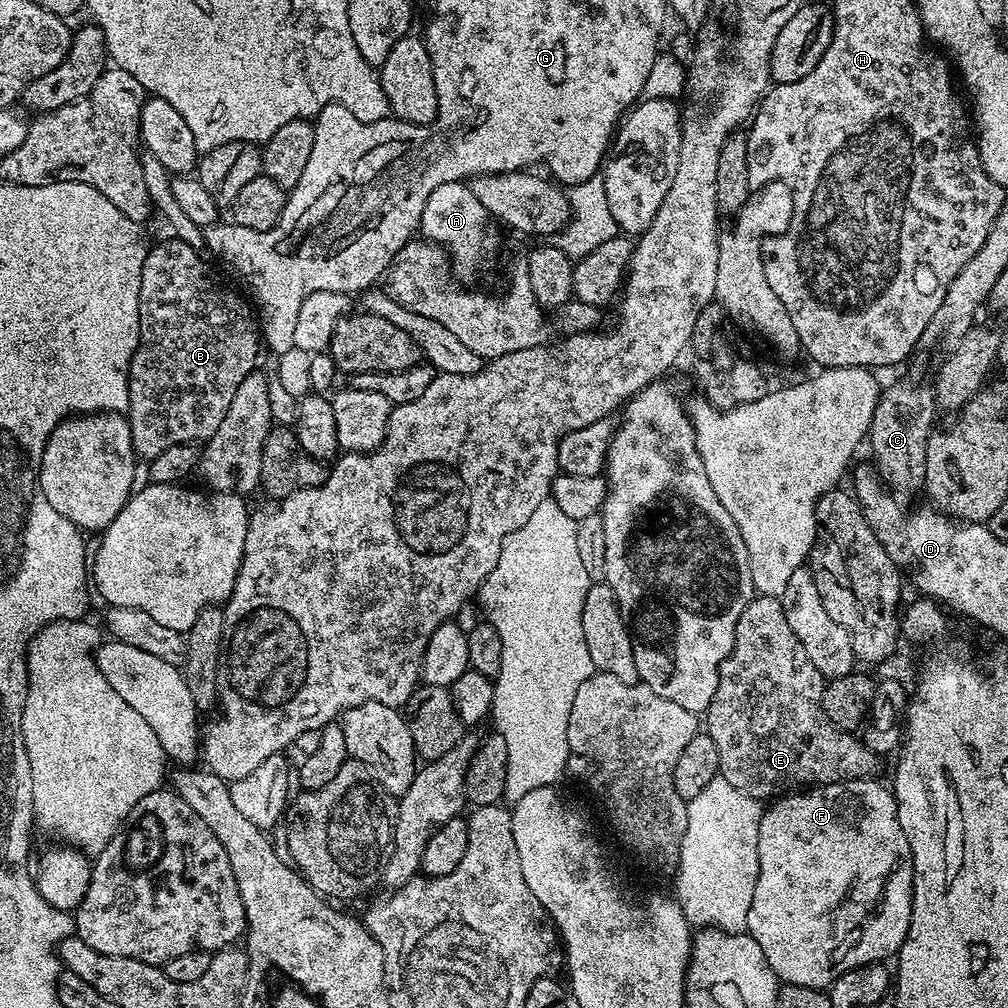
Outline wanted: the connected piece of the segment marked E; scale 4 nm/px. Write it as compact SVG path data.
M753 595L752 601L738 618L734 646L722 662L718 674L718 690L706 713L706 731L718 746L719 779L730 782L742 794L761 802L779 798L805 786L837 784L847 780L866 780L877 775L881 757L864 745L863 739L851 731L834 726L820 705L826 678L806 658L798 634L790 630L786 614L775 596Z

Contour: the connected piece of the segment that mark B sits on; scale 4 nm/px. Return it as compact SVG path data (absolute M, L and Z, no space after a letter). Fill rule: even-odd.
M175 238L153 243L142 266L140 287L140 345L128 371L128 425L137 457L151 462L170 446L206 442L222 426L242 380L257 371L262 352L262 332L254 308L243 295L231 292L220 276L200 257L197 249Z

